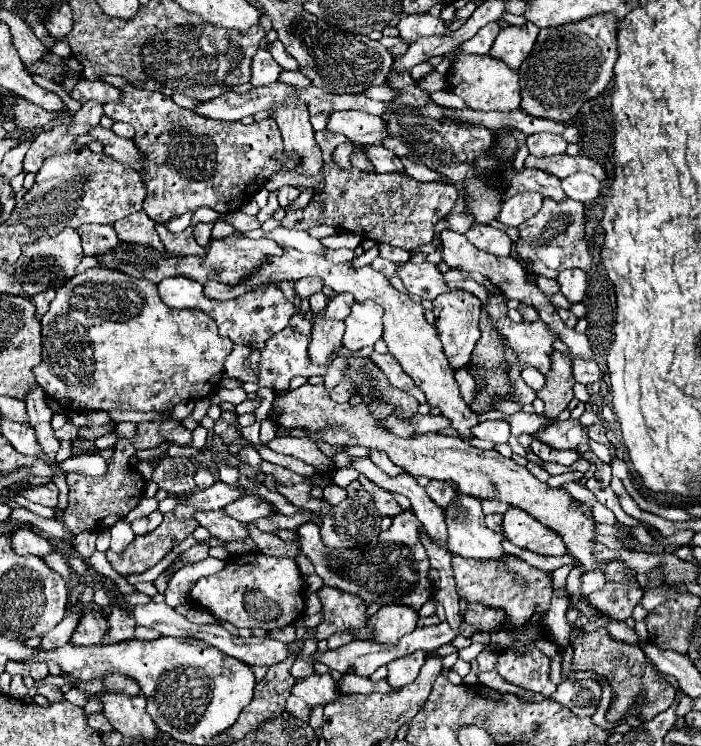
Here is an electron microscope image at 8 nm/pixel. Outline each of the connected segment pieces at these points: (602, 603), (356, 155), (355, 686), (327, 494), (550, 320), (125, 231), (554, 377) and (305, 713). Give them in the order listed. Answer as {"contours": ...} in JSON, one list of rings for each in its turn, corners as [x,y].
{"contours":[[[[626,579],[625,582],[607,582],[601,590],[589,594],[589,602],[617,620],[627,620],[633,608],[641,602],[643,588],[636,579]]],[[[355,148],[353,150],[353,154],[351,154],[351,166],[357,166],[357,168],[361,168],[361,170],[373,170],[373,166],[369,164],[369,160],[365,160],[365,154],[359,150],[359,148]]],[[[345,674],[341,680],[343,694],[373,694],[373,692],[391,692],[391,686],[387,680],[380,680],[379,684],[368,677],[357,674]]],[[[330,484],[323,489],[323,498],[329,502],[331,506],[335,506],[347,497],[347,491],[336,484]]],[[[443,230],[441,232],[441,242],[443,242],[443,262],[449,266],[449,268],[457,268],[457,270],[465,270],[465,272],[481,272],[485,278],[489,278],[507,298],[513,298],[513,300],[519,300],[523,304],[529,304],[533,306],[537,312],[539,312],[539,318],[547,324],[547,328],[559,338],[563,340],[563,344],[569,348],[569,352],[573,356],[579,356],[583,360],[593,360],[593,348],[591,348],[591,342],[585,334],[579,334],[575,330],[569,330],[563,320],[557,316],[555,308],[551,306],[549,298],[537,288],[533,286],[533,282],[529,282],[527,274],[525,274],[525,268],[521,266],[521,262],[517,262],[513,256],[507,256],[507,258],[501,258],[501,256],[493,256],[489,252],[483,252],[483,250],[477,250],[473,244],[469,244],[467,236],[465,234],[457,234],[457,232],[451,232],[451,230]]],[[[135,212],[133,216],[121,218],[113,226],[115,226],[115,232],[117,232],[119,240],[123,240],[123,242],[153,246],[153,248],[157,248],[161,252],[165,250],[165,246],[161,244],[159,236],[157,236],[155,222],[145,212]]],[[[553,352],[551,354],[551,370],[545,374],[545,386],[537,390],[537,398],[543,400],[545,410],[543,416],[555,420],[573,400],[573,372],[571,372],[571,358]]],[[[293,696],[287,700],[287,706],[285,706],[285,712],[289,712],[293,718],[299,718],[303,722],[309,722],[309,714],[311,714],[311,706],[305,704],[301,698]]]]}

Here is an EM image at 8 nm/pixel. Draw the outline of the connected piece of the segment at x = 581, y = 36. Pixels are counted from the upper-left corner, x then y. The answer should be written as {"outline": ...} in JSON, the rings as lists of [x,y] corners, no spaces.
{"outline":[[[613,14],[589,16],[573,24],[541,30],[531,54],[517,70],[521,78],[521,110],[529,116],[567,124],[587,100],[609,86],[615,62],[617,24]]]}

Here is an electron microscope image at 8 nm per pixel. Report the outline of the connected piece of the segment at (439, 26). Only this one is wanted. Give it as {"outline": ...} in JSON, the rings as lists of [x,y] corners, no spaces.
{"outline":[[[431,14],[425,16],[407,16],[397,24],[399,38],[407,44],[413,44],[417,38],[423,36],[445,36],[449,30],[445,30],[445,22],[441,18],[435,18]]]}

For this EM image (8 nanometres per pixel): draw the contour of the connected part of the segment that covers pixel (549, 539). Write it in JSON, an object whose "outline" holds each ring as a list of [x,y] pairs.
{"outline":[[[509,508],[503,514],[503,534],[505,538],[525,550],[545,554],[545,556],[563,556],[567,554],[567,548],[555,532],[549,532],[541,522],[533,520],[527,512],[521,512],[521,508]]]}

